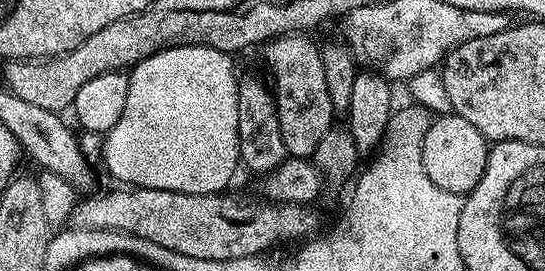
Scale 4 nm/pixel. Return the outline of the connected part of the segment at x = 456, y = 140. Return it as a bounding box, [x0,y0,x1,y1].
[421,114,489,196]

